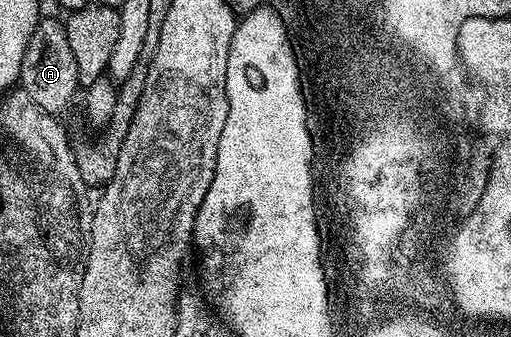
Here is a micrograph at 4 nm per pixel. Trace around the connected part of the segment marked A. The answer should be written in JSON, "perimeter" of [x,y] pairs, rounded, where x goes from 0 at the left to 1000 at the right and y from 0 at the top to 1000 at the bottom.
{"perimeter":[[[86,50],[68,74],[65,107],[49,142],[41,202],[33,234],[35,252],[88,332],[114,341],[139,303],[147,264],[159,255],[151,214],[151,178],[143,178],[143,142],[135,142],[131,80],[121,62]]]}

